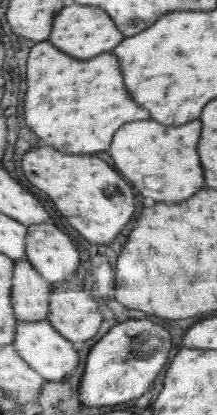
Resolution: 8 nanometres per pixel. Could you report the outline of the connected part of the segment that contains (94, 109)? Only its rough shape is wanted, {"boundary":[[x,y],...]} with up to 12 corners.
{"boundary":[[31,54],[26,118],[54,148],[102,152],[152,118],[116,54]]}

